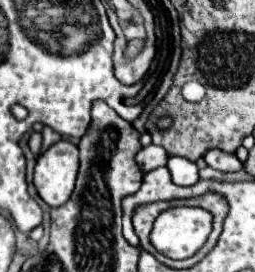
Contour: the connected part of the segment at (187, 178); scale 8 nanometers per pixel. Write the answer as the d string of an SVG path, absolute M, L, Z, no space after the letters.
M173 156L173 158L169 158L167 168L171 172L171 180L181 186L193 186L200 179L197 166L193 162L189 162L187 158Z

